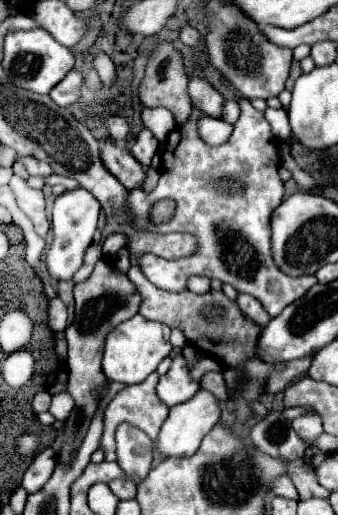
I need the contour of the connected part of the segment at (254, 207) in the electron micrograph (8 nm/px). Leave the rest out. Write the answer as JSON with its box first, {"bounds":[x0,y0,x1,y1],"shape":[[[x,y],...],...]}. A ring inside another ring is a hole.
{"bounds":[129,98,317,318],"shape":[[[241,98],[239,104],[243,108],[241,116],[235,122],[233,134],[221,146],[211,146],[199,138],[197,120],[205,114],[193,108],[189,120],[179,124],[167,136],[159,184],[151,194],[143,198],[141,204],[129,204],[129,210],[133,216],[133,224],[139,230],[155,234],[191,232],[197,236],[199,242],[197,254],[181,260],[163,260],[155,254],[143,254],[139,258],[139,266],[153,286],[167,292],[183,292],[187,290],[187,280],[191,276],[217,278],[225,284],[231,284],[239,294],[257,298],[273,318],[285,306],[299,300],[311,286],[315,286],[317,278],[289,278],[281,274],[273,264],[269,244],[269,220],[273,210],[283,200],[283,184],[277,174],[279,142],[273,142],[273,134],[263,112],[255,110],[245,98]],[[161,198],[175,200],[177,210],[173,220],[159,226],[143,220],[145,208]]]}

